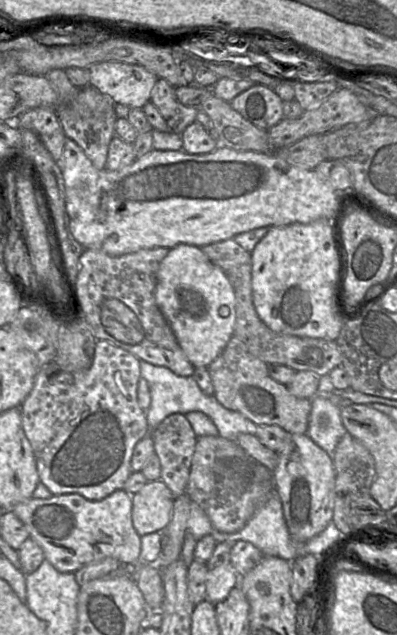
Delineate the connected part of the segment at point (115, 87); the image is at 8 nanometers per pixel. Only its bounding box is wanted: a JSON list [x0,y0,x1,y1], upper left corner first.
[86,61,158,109]

